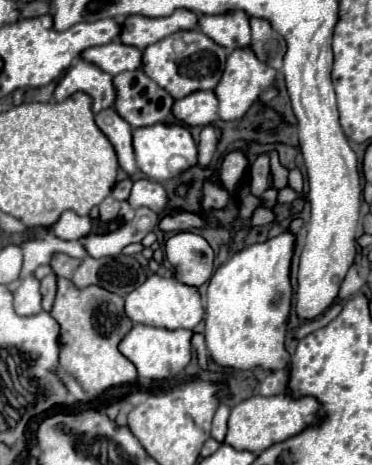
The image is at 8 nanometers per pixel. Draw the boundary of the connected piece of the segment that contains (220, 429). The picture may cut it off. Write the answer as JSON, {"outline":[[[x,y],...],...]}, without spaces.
{"outline":[[[221,403],[215,411],[213,427],[211,427],[211,437],[215,437],[219,443],[223,443],[223,437],[227,431],[227,417],[229,417],[229,407],[225,403]]]}

